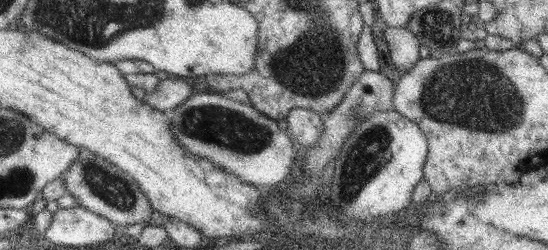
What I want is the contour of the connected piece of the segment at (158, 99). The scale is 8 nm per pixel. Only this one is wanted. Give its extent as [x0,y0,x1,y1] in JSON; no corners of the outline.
[142,77,194,113]

